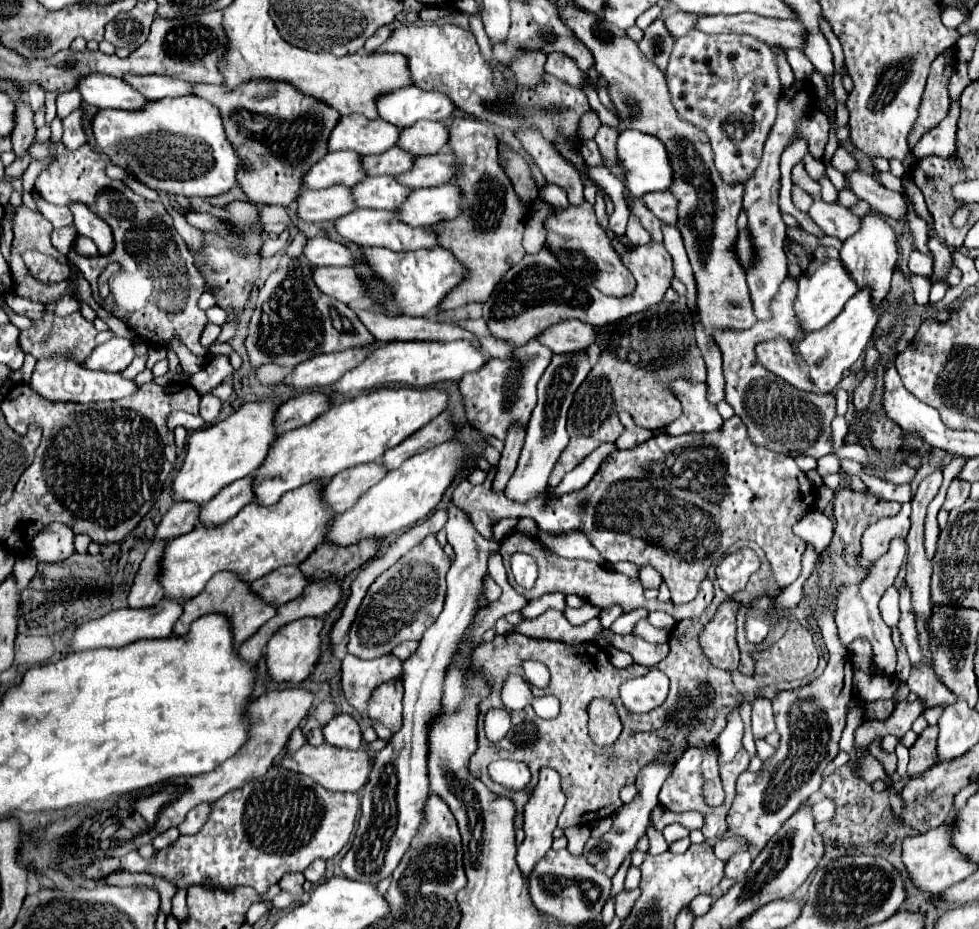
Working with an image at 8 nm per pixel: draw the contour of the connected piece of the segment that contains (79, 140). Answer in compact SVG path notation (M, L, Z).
M74 110L70 116L66 116L66 118L62 120L62 124L64 124L62 144L64 144L68 150L76 150L76 148L80 148L80 146L86 142L80 116L82 116L82 112L80 112L80 110Z

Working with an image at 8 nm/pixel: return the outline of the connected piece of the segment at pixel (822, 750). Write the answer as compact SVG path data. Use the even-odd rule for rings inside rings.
M822 558L816 560L812 576L804 582L804 594L810 596L810 606L824 606L824 610L816 612L814 616L816 624L820 624L820 634L830 654L828 666L824 674L814 682L802 688L776 692L772 704L776 732L780 734L778 748L758 772L746 770L744 774L740 774L736 788L738 792L728 812L730 832L746 840L752 856L758 856L764 850L764 844L768 844L768 840L780 830L780 826L792 816L792 812L796 812L808 800L808 796L812 796L820 788L824 768L838 754L838 742L846 724L846 708L854 692L852 662L846 646L838 638L834 612L830 610L834 596L826 596L824 600L818 598L820 562Z

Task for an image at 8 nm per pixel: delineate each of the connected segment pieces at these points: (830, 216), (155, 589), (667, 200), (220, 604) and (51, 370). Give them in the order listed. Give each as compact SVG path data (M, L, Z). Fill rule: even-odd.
M816 200L810 206L808 214L824 230L826 236L836 236L842 242L860 230L862 218L854 216L850 208L844 208L840 204L826 204L824 200Z
M156 542L148 548L146 558L140 564L136 580L128 594L130 608L152 608L162 600L162 588L156 578L160 572L158 560L160 560L160 554L164 552L164 546L166 546L164 542Z
M648 192L644 196L644 204L650 208L650 212L660 218L662 222L674 226L678 216L676 216L676 198L670 192Z
M218 572L216 576L212 576L212 580L208 580L204 592L200 592L200 596L192 598L192 600L186 600L184 602L184 612L182 616L178 618L178 622L174 624L174 630L172 634L176 636L184 636L190 628L190 624L198 618L198 616L204 616L204 614L224 614L230 622L232 622L232 638L234 638L234 648L240 648L240 644L244 640L248 640L264 622L268 622L274 614L276 614L276 608L260 602L260 598L256 598L252 592L248 592L248 584L240 582L234 574L230 572Z
M58 356L58 358L40 358L36 362L36 368L32 372L30 386L34 392L44 396L46 400L54 402L108 402L108 400L120 400L126 396L132 396L138 390L138 384L134 380L124 378L122 374L108 374L108 372L96 372L88 370L80 364L76 364L70 358Z

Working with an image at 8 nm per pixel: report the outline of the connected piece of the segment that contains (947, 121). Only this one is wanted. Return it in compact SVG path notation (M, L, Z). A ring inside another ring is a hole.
M950 102L950 112L948 116L932 130L928 130L918 144L914 146L914 156L916 158L924 158L928 152L934 152L936 156L942 158L950 158L956 154L954 150L954 142L956 142L956 122L960 117L959 102Z

